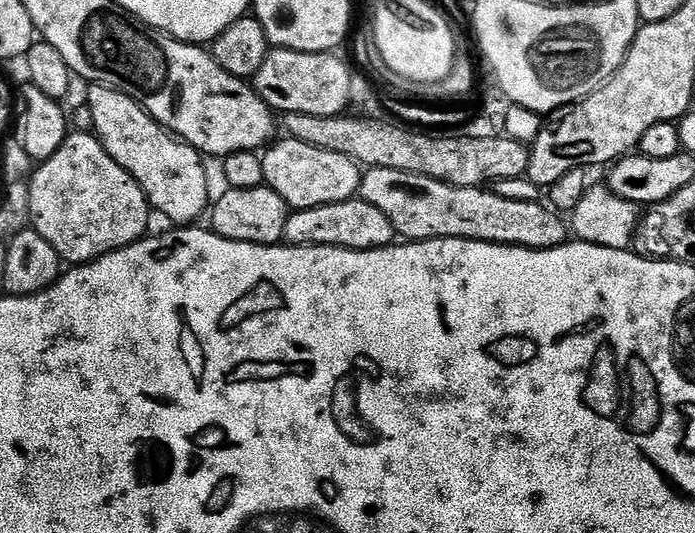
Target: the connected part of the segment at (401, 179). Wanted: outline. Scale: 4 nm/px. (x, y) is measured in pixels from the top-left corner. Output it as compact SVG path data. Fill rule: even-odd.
M369 168L361 175L359 199L370 202L370 206L378 206L378 210L382 210L382 214L386 214L386 218L390 218L390 226L394 226L397 237L403 238L408 242L417 240L441 240L442 238L462 238L463 240L481 240L482 242L490 242L491 244L510 244L517 248L557 248L559 244L565 243L569 239L570 232L559 215L551 207L545 206L540 202L518 202L510 198L502 198L495 190L489 190L487 187L478 188L459 188L458 186L450 186L441 180L435 180L429 176L419 176L413 172L403 172L402 170L390 170L389 168Z

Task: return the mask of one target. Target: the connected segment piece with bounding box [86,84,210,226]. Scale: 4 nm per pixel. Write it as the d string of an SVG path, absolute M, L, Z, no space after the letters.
M88 84L86 90L88 90L86 104L94 114L96 139L110 154L110 158L114 158L114 162L118 162L118 166L125 168L136 179L138 186L146 194L149 205L155 211L157 208L166 219L173 220L171 223L176 226L188 226L199 221L196 219L203 212L205 215L210 204L208 176L204 173L203 162L205 163L205 161L202 159L201 153L184 143L183 140L173 136L168 129L163 128L134 98L113 88L108 88L104 84Z

